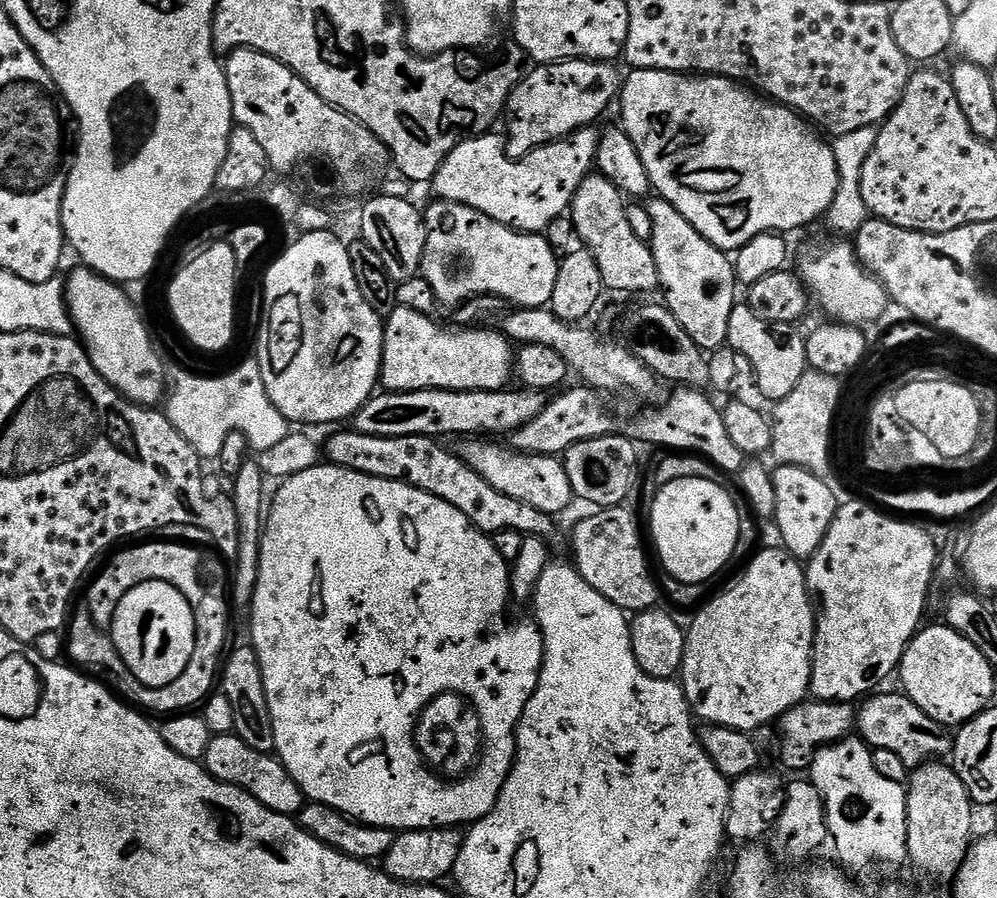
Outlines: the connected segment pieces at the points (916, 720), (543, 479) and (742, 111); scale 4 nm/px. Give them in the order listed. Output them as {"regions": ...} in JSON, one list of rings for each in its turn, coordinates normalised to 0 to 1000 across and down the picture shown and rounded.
{"regions":[[[[902,769],[886,771],[872,774],[862,785],[859,795],[862,823],[866,824],[872,833],[894,835],[895,839],[901,840],[901,844],[905,844],[905,849],[913,857],[938,847],[940,844],[950,843],[954,839],[957,820],[948,807],[937,804],[933,795],[921,791],[921,786],[917,786],[912,775]]],[[[469,488],[462,494],[465,496],[459,499],[459,507],[468,514],[471,523],[479,523],[479,528],[499,546],[499,550],[536,563],[536,568],[544,568],[544,572],[555,577],[561,576],[561,570],[568,569],[576,560],[572,532],[568,532],[566,513],[562,508],[536,508],[510,497],[505,499],[502,492],[487,488]]],[[[640,76],[620,98],[621,137],[636,158],[661,222],[672,225],[704,265],[737,283],[765,258],[791,261],[825,242],[841,212],[834,159],[795,121],[775,114],[727,85]]]]}

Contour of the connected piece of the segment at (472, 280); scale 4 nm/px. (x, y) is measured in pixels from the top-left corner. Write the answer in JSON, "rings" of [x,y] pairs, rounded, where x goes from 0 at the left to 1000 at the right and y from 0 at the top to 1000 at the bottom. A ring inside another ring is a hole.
{"rings":[[[438,222],[436,226],[425,236],[429,259],[421,303],[425,313],[432,318],[437,331],[441,333],[442,340],[461,337],[464,340],[472,335],[475,330],[498,330],[518,343],[545,343],[553,340],[556,314],[560,314],[562,290],[557,278],[546,268],[545,262],[518,258],[514,254],[487,243],[487,238],[471,229],[463,229],[443,222]]]}

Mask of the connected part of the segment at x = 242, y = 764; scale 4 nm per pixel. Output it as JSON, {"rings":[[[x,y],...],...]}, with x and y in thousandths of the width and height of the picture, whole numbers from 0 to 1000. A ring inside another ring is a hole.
{"rings":[[[236,817],[214,818],[211,831],[207,831],[207,840],[203,850],[216,869],[239,875],[245,882],[250,882],[252,886],[259,889],[263,898],[279,906],[297,911],[305,900],[307,888],[304,880],[299,875],[299,871],[295,871],[295,866],[291,866],[291,862],[280,845],[268,837],[254,835]]]}

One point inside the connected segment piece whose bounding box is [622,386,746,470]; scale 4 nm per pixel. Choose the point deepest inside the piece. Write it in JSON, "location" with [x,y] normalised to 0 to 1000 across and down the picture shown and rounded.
{"location":[690,470]}

